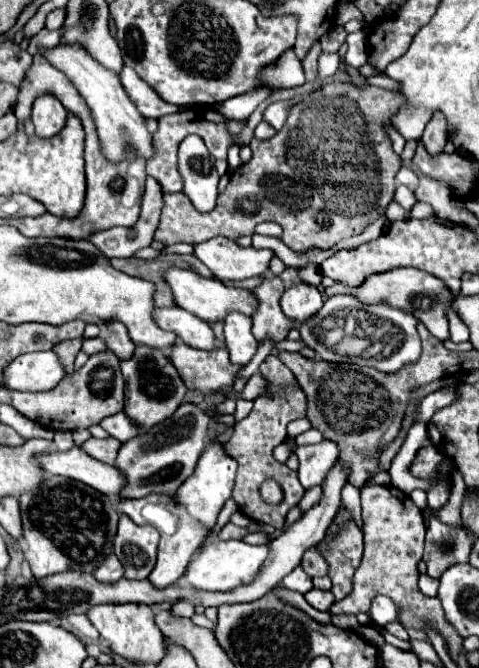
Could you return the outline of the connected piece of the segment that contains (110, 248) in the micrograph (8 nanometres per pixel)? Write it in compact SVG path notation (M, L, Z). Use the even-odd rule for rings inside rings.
M151 176L145 181L145 194L142 196L141 212L137 224L131 228L111 228L105 232L91 234L87 240L101 250L103 256L133 256L139 248L153 242L155 228L159 224L163 208L163 188Z

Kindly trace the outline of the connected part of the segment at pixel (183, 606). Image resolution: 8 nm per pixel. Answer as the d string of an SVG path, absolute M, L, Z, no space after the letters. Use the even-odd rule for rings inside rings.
M189 602L173 604L169 610L171 610L171 614L173 614L173 616L179 616L179 618L191 618L191 616L193 616L193 612L195 612L195 608L193 608Z

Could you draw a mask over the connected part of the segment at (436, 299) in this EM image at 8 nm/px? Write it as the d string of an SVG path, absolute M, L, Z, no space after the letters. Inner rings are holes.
M393 268L389 272L383 274L373 274L365 280L363 286L359 288L347 288L343 284L333 284L331 288L325 290L327 296L335 296L335 294L353 294L359 300L373 304L373 302L381 302L387 300L389 304L403 308L407 312L415 312L415 316L429 328L429 332L433 336L437 336L439 340L449 340L449 328L447 328L447 310L451 310L451 304L455 300L455 294L435 276L417 270L417 268ZM423 298L423 302L421 302Z

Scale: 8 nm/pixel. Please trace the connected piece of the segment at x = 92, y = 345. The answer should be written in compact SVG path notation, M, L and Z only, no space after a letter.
M89 338L89 340L83 340L83 352L87 354L95 354L95 352L105 352L107 346L103 340L99 338Z

